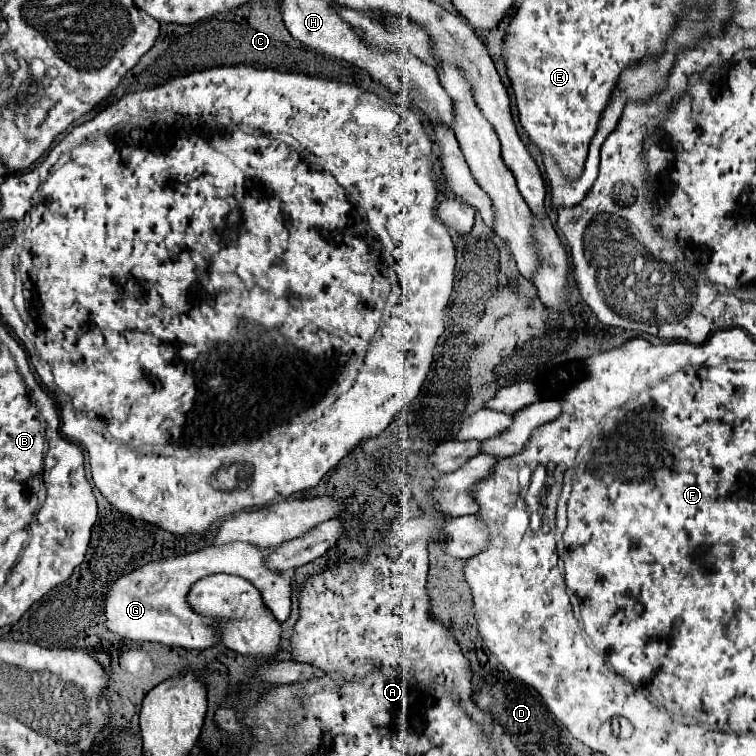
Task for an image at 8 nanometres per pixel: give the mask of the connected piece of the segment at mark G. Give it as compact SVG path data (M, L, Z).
M225 543L225 547L205 547L197 553L189 553L183 557L171 557L165 561L153 561L129 575L119 577L115 583L107 585L105 595L105 615L107 627L127 639L133 641L157 641L163 645L177 645L185 649L209 649L219 645L219 629L213 629L211 617L201 617L191 611L187 595L199 579L215 573L239 575L253 583L263 597L265 609L273 613L279 623L285 623L291 613L291 597L293 597L293 571L285 571L277 575L265 567L265 555L273 551L271 547L247 547L247 543Z

